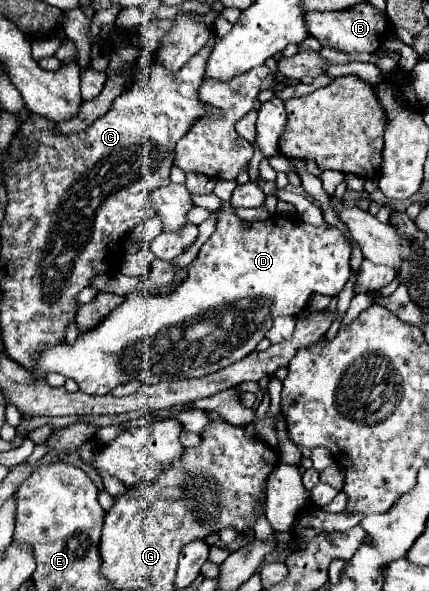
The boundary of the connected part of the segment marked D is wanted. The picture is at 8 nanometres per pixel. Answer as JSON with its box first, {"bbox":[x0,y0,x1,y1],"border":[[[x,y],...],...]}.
{"bbox":[31,180,351,396],"border":[[[219,180],[219,182],[217,182],[215,194],[223,200],[223,206],[221,206],[221,210],[219,210],[221,214],[219,214],[217,232],[201,246],[199,256],[189,264],[189,276],[187,276],[173,292],[169,292],[169,294],[157,294],[157,296],[149,296],[149,298],[143,296],[143,294],[139,294],[139,292],[135,292],[133,296],[125,296],[125,300],[123,300],[121,306],[117,306],[115,310],[111,310],[95,328],[81,332],[73,344],[61,340],[61,342],[57,342],[55,346],[45,348],[45,350],[39,354],[39,358],[35,360],[35,366],[33,366],[31,372],[33,372],[37,378],[47,378],[51,372],[59,372],[59,374],[63,374],[65,378],[75,380],[75,382],[79,384],[79,390],[81,390],[81,392],[93,394],[93,396],[105,396],[105,394],[109,394],[115,386],[127,384],[127,382],[137,380],[137,378],[141,378],[141,384],[157,384],[157,382],[165,382],[165,380],[199,378],[199,376],[217,372],[217,370],[221,370],[221,368],[225,368],[225,366],[229,366],[229,364],[235,364],[235,362],[243,360],[243,358],[245,358],[247,354],[251,354],[251,352],[255,350],[255,346],[261,342],[261,338],[265,336],[265,332],[271,328],[273,318],[277,318],[277,316],[299,316],[299,314],[305,310],[305,306],[307,306],[307,302],[309,302],[309,298],[311,298],[313,294],[337,296],[337,294],[345,288],[345,284],[347,284],[347,280],[349,280],[349,272],[351,272],[351,268],[349,268],[349,256],[351,256],[349,240],[347,240],[335,226],[329,226],[329,224],[325,224],[325,226],[311,226],[311,224],[305,224],[305,222],[293,220],[293,218],[285,218],[285,222],[281,222],[277,216],[273,216],[273,220],[269,220],[269,222],[263,222],[263,220],[259,220],[259,222],[241,222],[241,220],[235,216],[235,210],[231,208],[231,204],[229,204],[229,196],[231,196],[231,192],[235,190],[235,186],[237,186],[235,180],[233,180],[233,182],[227,182],[227,180]]]}

